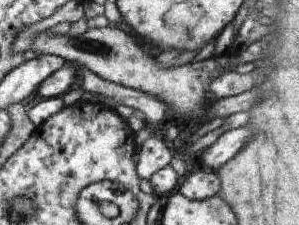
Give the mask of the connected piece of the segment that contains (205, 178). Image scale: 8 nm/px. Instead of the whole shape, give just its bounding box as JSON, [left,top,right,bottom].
[178,168,221,201]

